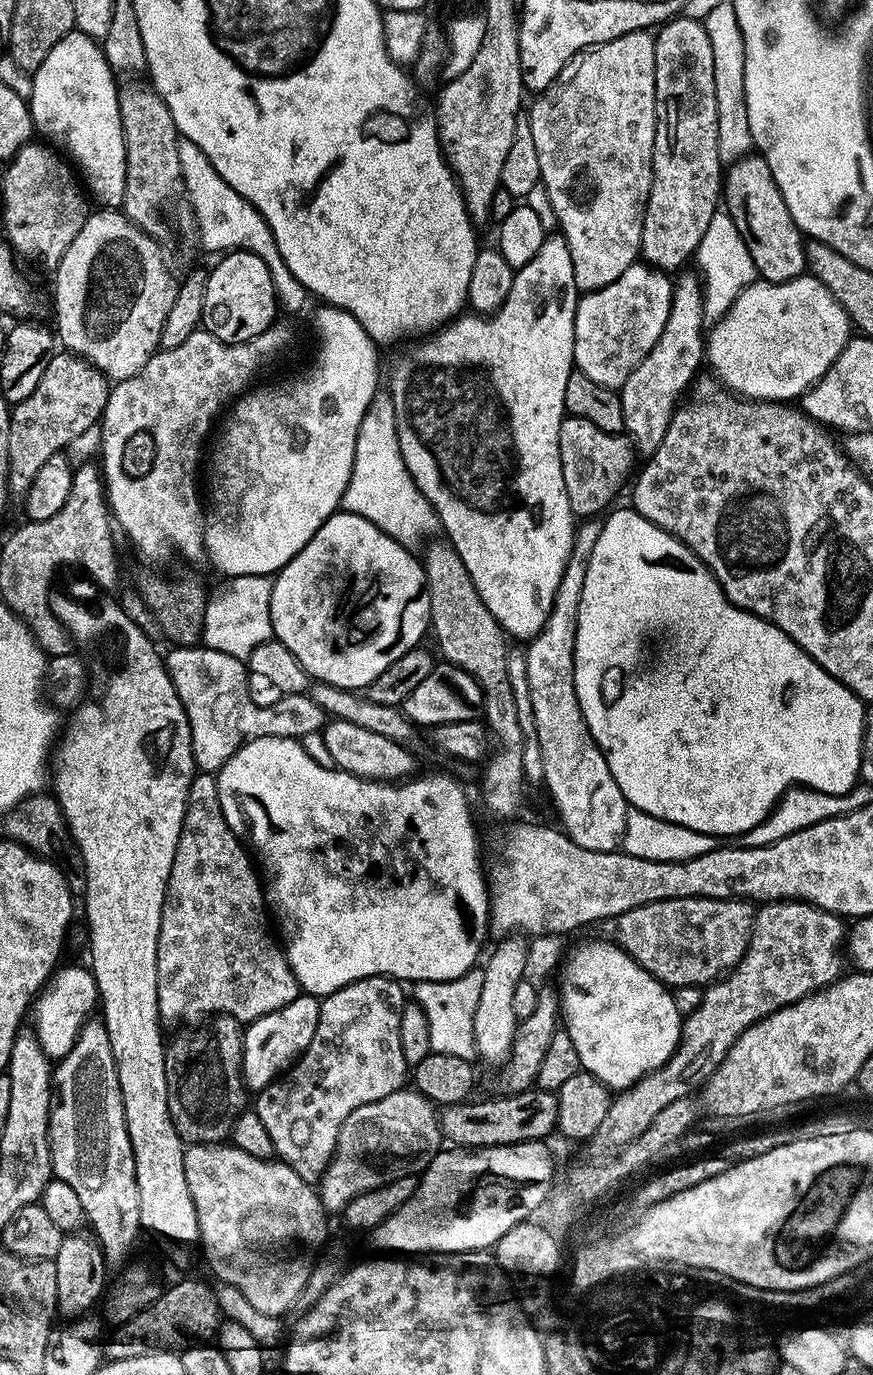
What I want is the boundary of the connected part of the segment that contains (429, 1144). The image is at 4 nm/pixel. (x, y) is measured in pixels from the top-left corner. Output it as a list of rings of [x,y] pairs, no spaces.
[[[403,1088],[354,1110],[342,1124],[335,1154],[318,1182],[325,1211],[340,1212],[356,1196],[404,1177],[417,1177],[432,1164],[444,1139],[435,1105],[420,1092]]]

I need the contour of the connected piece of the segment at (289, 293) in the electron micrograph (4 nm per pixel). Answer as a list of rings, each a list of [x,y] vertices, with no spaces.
[[[181,139],[178,146],[178,162],[182,166],[184,189],[188,191],[188,201],[192,203],[192,213],[196,216],[196,231],[199,247],[209,248],[215,254],[227,254],[233,250],[258,254],[262,262],[270,270],[270,278],[274,282],[276,302],[281,309],[288,312],[300,312],[310,301],[310,294],[290,274],[290,266],[282,262],[282,254],[278,254],[278,242],[274,242],[272,231],[268,223],[258,214],[258,210],[238,190],[234,190],[210,166],[210,158],[194,146],[194,142]]]

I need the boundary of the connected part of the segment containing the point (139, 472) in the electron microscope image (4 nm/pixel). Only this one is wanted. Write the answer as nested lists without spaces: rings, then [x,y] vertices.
[[[273,322],[262,334],[241,344],[227,344],[209,332],[197,330],[182,346],[160,348],[130,378],[119,381],[109,391],[100,429],[100,452],[104,456],[102,479],[115,527],[128,535],[130,543],[144,560],[156,564],[175,552],[188,560],[205,559],[204,526],[206,512],[200,509],[196,475],[200,472],[200,451],[212,423],[241,394],[257,383],[256,375],[268,368],[292,344],[292,332],[281,322]]]

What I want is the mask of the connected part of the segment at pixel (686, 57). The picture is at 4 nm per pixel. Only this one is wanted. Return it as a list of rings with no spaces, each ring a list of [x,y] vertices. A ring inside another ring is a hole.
[[[684,18],[667,21],[654,36],[656,133],[652,181],[640,243],[643,263],[665,274],[683,269],[687,265],[684,263],[695,257],[702,234],[706,234],[706,226],[710,226],[710,218],[714,218],[722,204],[714,54],[703,23],[699,19],[680,19]]]

